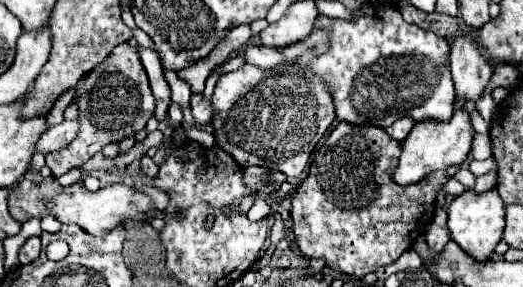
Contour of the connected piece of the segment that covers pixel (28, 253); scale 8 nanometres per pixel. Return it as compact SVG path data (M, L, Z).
M31 236L25 240L25 244L19 250L19 262L29 264L29 262L37 260L39 252L41 252L41 240L39 240L39 236Z

